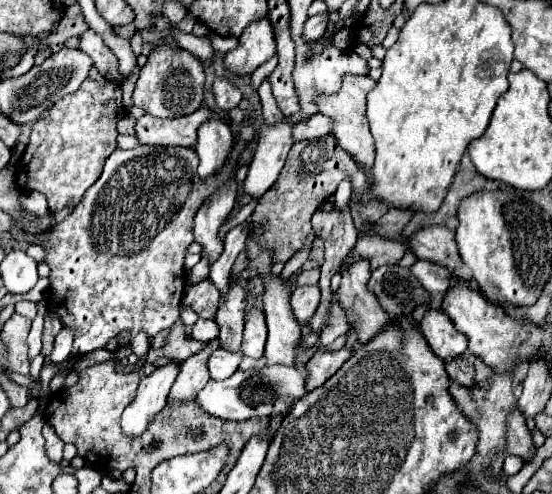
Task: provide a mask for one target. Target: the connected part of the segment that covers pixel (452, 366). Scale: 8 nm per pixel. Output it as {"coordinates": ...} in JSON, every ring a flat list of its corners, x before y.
{"coordinates":[[466,354,456,356,452,360,446,360,446,372,452,380,458,380,462,386,472,386,472,378,474,378,474,368,468,362]]}

